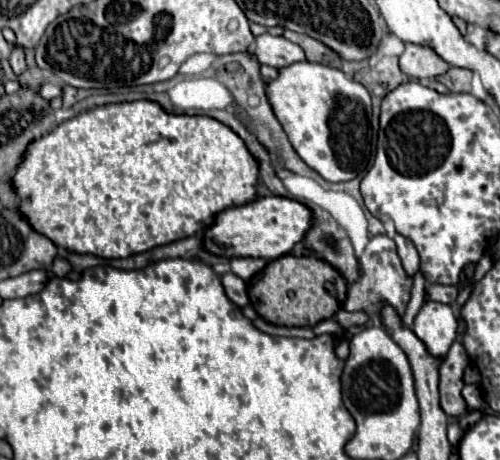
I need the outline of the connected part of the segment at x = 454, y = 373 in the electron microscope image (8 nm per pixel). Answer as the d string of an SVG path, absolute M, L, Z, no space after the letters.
M455 340L443 358L441 364L441 382L439 382L439 392L441 392L441 408L445 410L447 416L459 416L459 424L463 430L471 428L475 422L481 420L483 414L479 412L467 412L467 404L461 396L463 388L463 370L469 364L469 356L459 340Z

